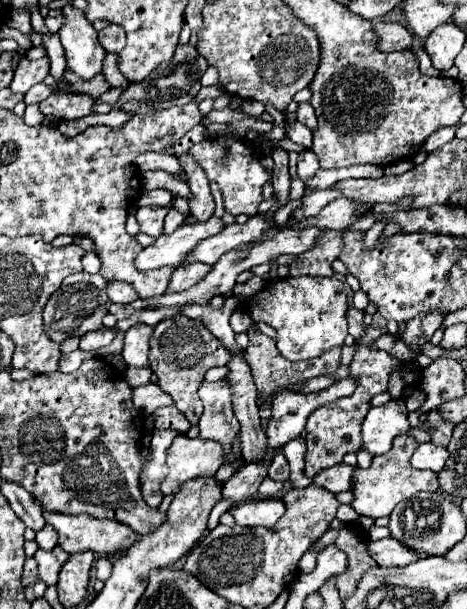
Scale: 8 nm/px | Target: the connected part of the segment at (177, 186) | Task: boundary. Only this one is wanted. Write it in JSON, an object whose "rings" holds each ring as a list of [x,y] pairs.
{"rings":[[[156,170],[156,172],[144,172],[144,188],[146,190],[154,190],[154,188],[164,188],[170,190],[174,194],[180,194],[188,199],[192,196],[188,184],[180,184],[178,180],[172,180],[172,176],[168,172]]]}

